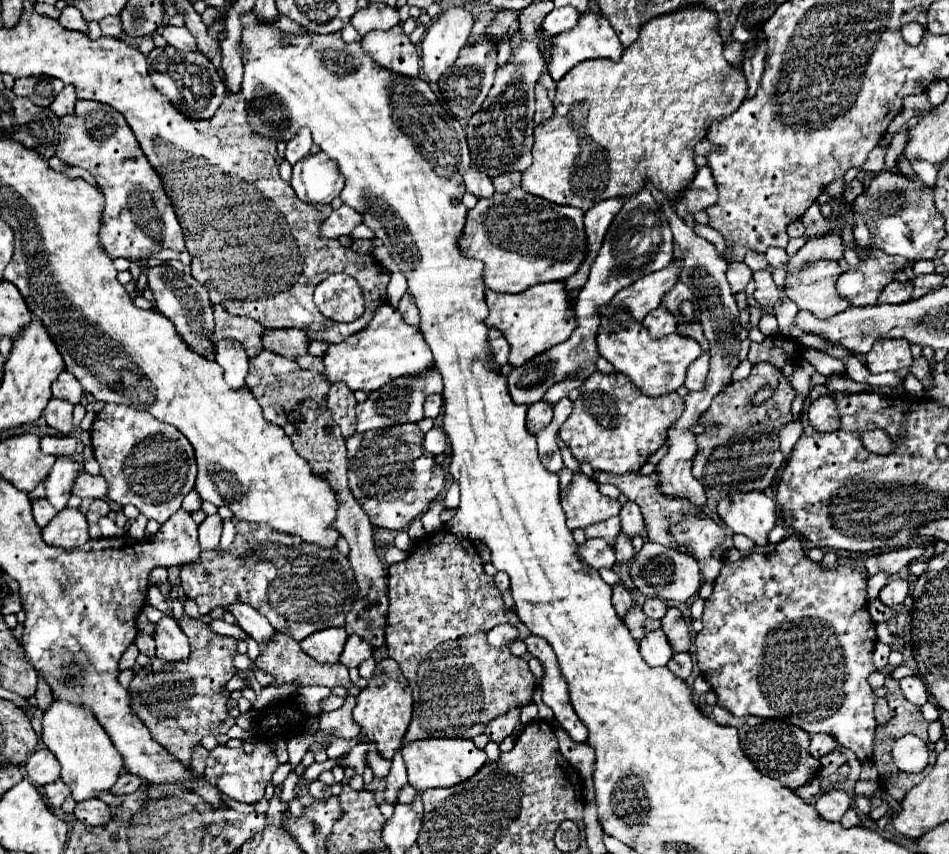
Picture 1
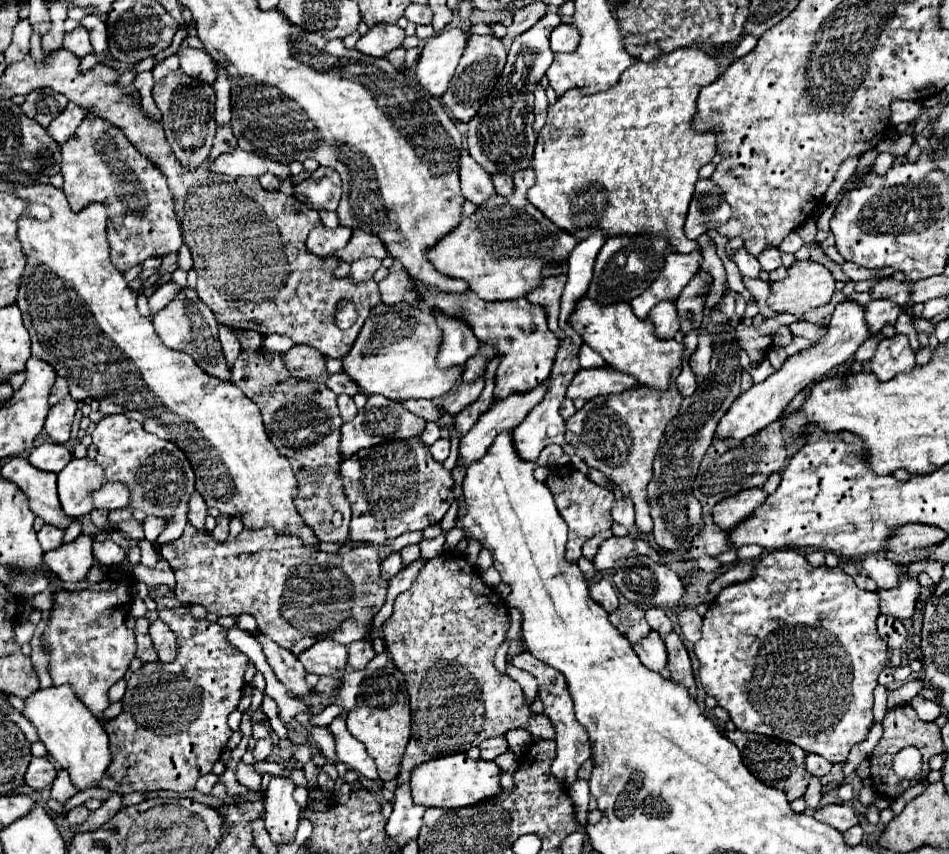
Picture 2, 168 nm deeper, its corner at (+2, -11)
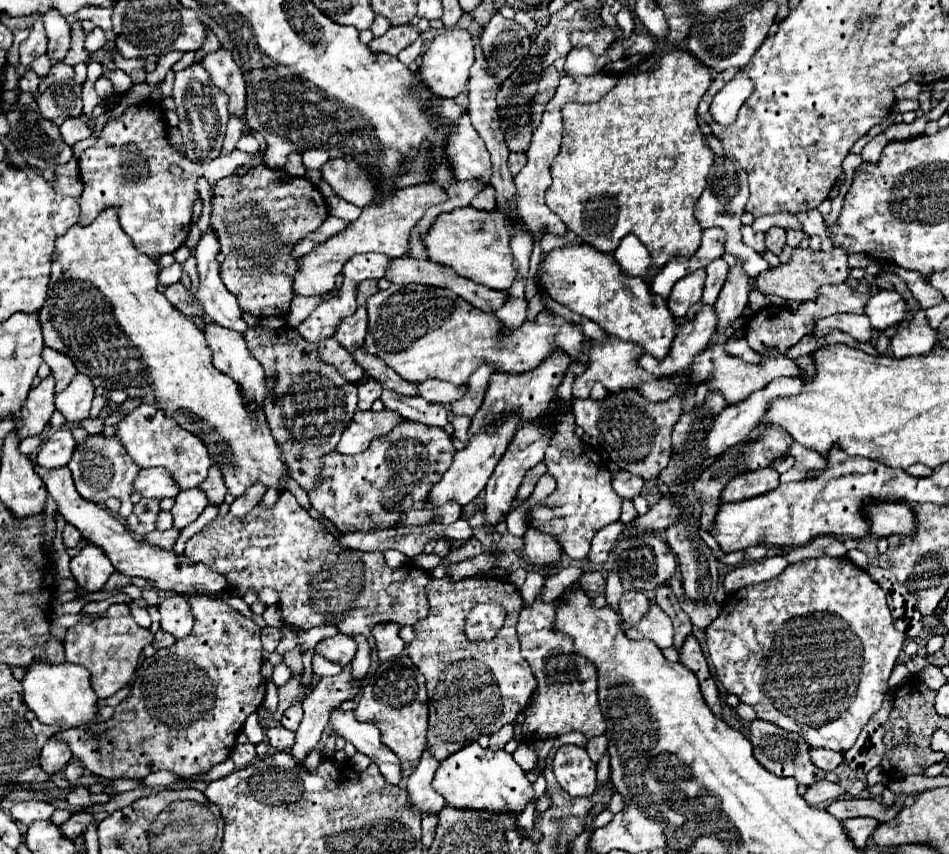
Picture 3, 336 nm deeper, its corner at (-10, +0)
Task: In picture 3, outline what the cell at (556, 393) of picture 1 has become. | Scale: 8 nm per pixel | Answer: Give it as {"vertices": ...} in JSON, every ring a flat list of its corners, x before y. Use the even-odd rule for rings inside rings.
{"vertices":[[702,306,702,310,696,314,696,320,678,326,674,344,672,344,666,360,654,360,654,356,644,354,638,358,638,366,658,378,682,374,686,368,692,366,694,358,710,346,710,340,714,334,714,324,716,324,714,308]]}

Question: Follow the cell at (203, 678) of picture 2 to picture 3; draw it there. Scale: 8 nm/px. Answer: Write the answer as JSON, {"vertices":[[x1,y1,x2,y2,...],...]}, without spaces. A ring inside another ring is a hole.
{"vertices":[[192,594,192,596,188,596,188,604,190,604,192,614,194,614,194,628,192,628,190,636,188,636,186,640,182,640,182,642,176,642,172,648,158,650,152,658,144,658,144,660,142,660,142,664,140,664,138,670,136,670,136,680,134,680,134,684,132,684,132,690,130,690,128,698,122,700,122,702,116,706,116,712,114,712,114,716,112,716,108,722,104,722,100,728,94,728,94,730,106,730,106,734,108,734,106,742,96,742,96,740,88,738,88,736,82,732,82,728,80,728,80,730,76,730,76,728,60,730,60,732,56,732,56,734,52,736,52,738,56,738,56,740,66,740,68,746,70,746,70,750,72,750,72,754,74,754,80,762,84,762,84,766,86,766,92,774,96,774,96,776,100,776,100,778,132,778,132,780,142,780,142,778,148,776,150,772,168,770,168,772,174,772,176,776,180,776,182,780,192,780,192,778,196,778,196,776,202,776,202,774,210,772,216,764,224,762,224,760,230,756,230,752,232,752,232,748,234,748,234,744,236,744,236,736,240,734,246,716,252,714,252,712,256,712,256,708,262,704,264,692,266,692,266,682,264,682,264,678,262,678,262,674,260,674,260,668,262,668,260,628,254,624,254,620,242,616,238,610,230,608,228,604,224,604,222,600,212,598,212,596]]}

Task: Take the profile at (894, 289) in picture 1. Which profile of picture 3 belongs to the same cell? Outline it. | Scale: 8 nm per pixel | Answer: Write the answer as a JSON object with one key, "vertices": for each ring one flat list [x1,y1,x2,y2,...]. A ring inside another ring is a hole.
{"vertices":[[878,290,878,294,872,296,866,304,866,316,870,318,872,328,882,332,904,320,906,302,896,290]]}

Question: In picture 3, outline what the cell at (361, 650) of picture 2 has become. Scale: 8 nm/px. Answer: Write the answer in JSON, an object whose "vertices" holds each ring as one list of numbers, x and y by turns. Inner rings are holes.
{"vertices":[[386,622,386,624,376,624,372,628,372,638,376,642,376,650,378,650,378,658,384,662,392,656,398,656,404,648,404,640,398,636,400,624,394,622]]}

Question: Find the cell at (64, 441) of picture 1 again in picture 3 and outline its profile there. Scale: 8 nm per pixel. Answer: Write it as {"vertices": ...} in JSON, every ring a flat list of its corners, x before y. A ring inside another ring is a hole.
{"vertices":[[68,428,56,430,48,436,48,440,38,450,36,462,44,468,58,468,66,466,76,450,76,440,72,438,72,432]]}

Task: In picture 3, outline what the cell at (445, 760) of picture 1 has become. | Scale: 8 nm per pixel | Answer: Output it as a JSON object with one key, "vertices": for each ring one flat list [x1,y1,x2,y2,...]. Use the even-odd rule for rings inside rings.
{"vertices":[[470,744,458,752,454,752,452,756,448,756,446,760,440,762,436,774,434,774,434,780,432,780,432,786,438,794,442,794,446,798,446,802,450,806,456,806,456,808,488,808,488,810,494,810,494,812,516,812,520,814,526,804,530,800,534,800,534,790,532,790,532,784,526,780,526,774,524,770,514,762,512,754,504,752,504,750,498,750,498,752,492,752,490,748,482,748,480,744]]}

